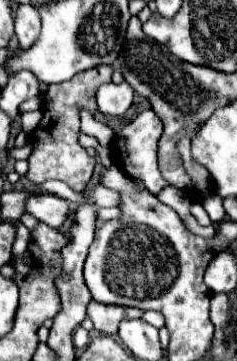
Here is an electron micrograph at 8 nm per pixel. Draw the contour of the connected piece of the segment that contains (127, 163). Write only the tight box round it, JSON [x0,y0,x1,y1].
[111,108,167,194]

